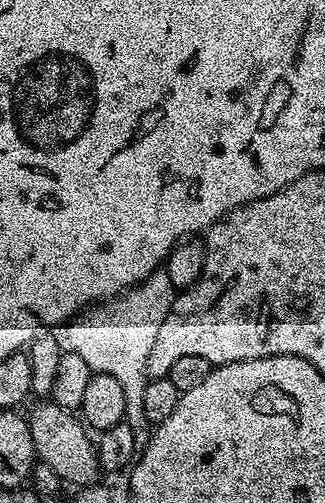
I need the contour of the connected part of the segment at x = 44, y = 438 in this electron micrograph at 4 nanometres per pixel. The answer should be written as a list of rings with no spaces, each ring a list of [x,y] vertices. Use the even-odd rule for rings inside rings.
[[[53,401],[39,402],[31,412],[28,413],[28,426],[30,427],[31,438],[34,439],[35,451],[37,458],[50,464],[54,468],[63,482],[72,483],[74,487],[83,487],[88,484],[93,484],[100,475],[99,461],[96,457],[96,448],[93,438],[84,423],[79,419],[77,414],[71,410],[63,408],[61,405]]]

